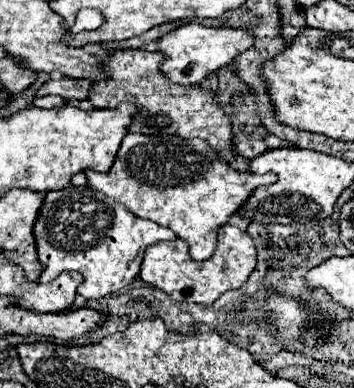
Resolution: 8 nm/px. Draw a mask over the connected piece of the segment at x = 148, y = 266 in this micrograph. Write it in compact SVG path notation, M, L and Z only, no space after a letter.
M225 225L219 231L217 249L211 259L193 261L189 257L189 245L183 239L161 241L161 243L147 247L139 277L145 283L149 283L169 295L173 295L173 291L175 291L173 299L177 299L177 301L211 305L225 291L239 289L249 279L255 265L257 265L257 249L255 249L251 235L247 231L241 231L235 225Z

